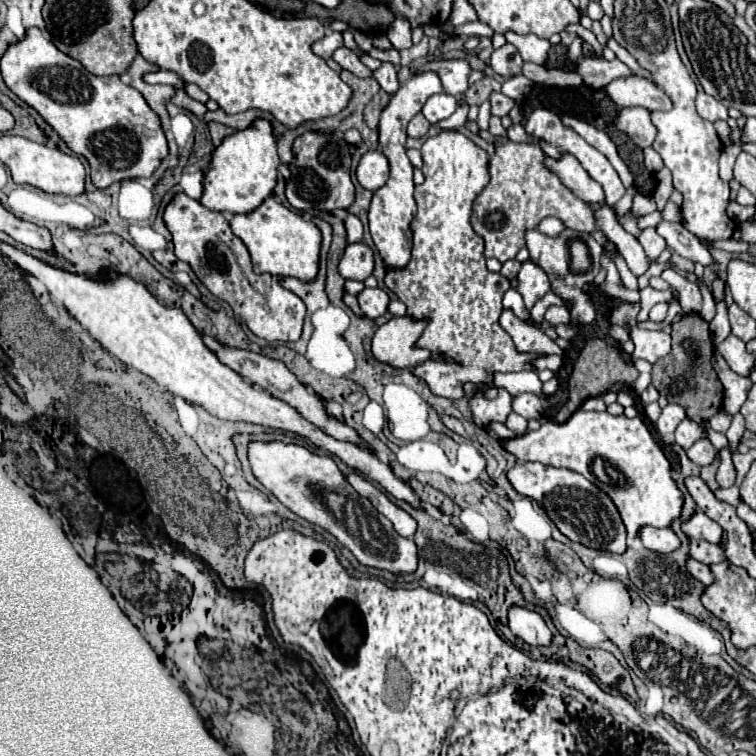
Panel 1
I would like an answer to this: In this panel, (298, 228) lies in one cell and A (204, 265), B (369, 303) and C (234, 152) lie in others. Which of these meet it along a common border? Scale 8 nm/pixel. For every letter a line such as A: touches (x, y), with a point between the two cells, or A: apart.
A: touches (249, 253)
B: apart
C: touches (252, 209)

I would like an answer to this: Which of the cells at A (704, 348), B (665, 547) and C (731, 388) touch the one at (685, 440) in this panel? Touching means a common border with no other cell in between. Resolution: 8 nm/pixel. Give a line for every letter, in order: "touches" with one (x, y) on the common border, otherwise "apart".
A: touches (694, 420)
B: apart
C: apart

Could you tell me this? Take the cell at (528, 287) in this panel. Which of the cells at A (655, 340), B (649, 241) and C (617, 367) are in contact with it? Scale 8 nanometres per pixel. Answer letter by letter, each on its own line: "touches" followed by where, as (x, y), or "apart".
A: apart
B: apart
C: apart

